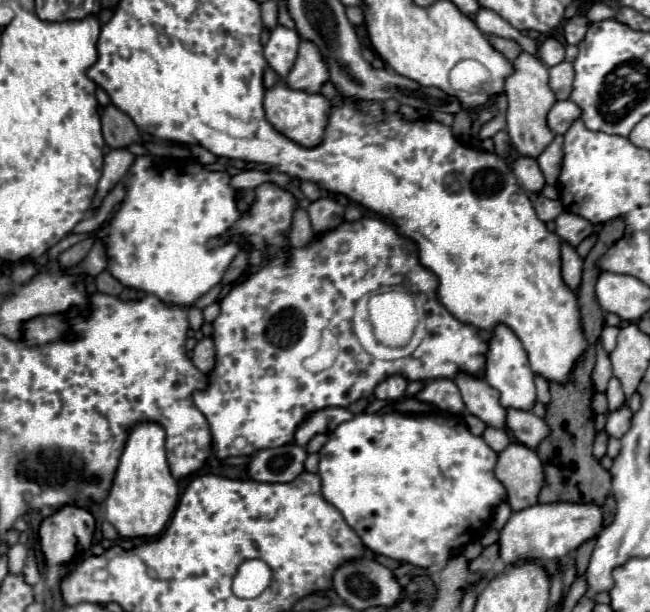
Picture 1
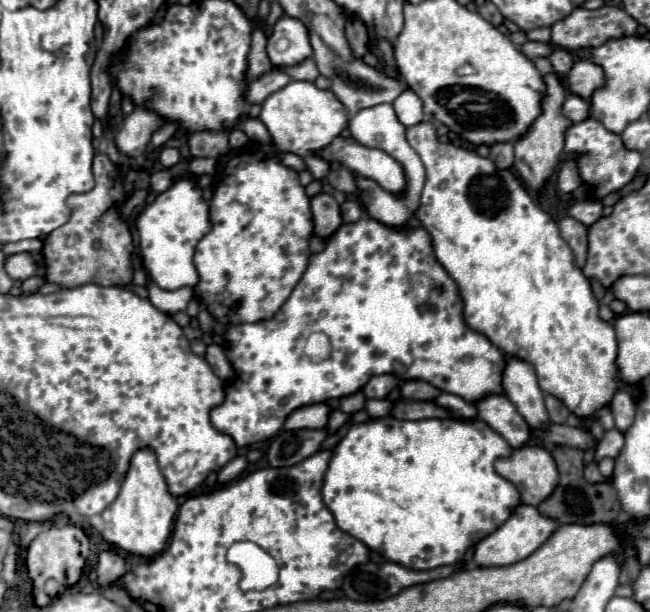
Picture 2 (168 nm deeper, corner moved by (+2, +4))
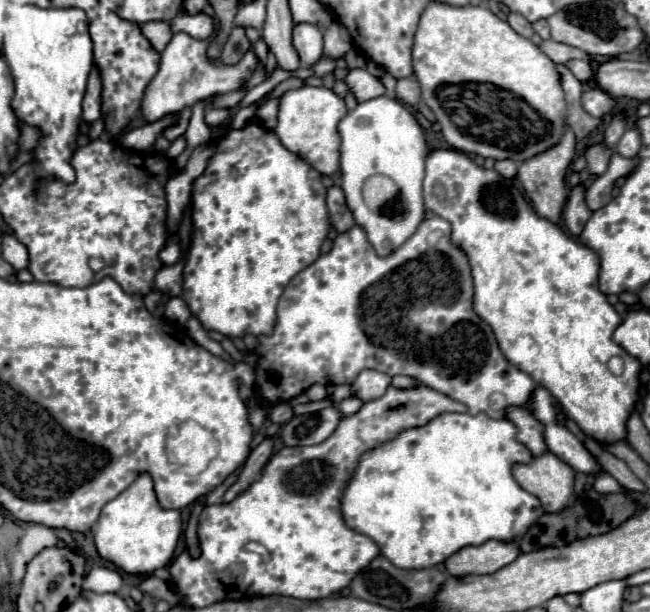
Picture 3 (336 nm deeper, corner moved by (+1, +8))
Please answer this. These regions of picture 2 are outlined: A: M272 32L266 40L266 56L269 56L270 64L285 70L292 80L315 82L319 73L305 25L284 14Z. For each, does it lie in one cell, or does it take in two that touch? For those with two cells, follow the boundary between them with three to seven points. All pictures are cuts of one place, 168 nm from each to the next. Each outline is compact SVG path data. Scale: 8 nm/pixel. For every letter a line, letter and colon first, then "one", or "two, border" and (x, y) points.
A: two, border (311, 57), (304, 58), (299, 63), (291, 66), (281, 67)

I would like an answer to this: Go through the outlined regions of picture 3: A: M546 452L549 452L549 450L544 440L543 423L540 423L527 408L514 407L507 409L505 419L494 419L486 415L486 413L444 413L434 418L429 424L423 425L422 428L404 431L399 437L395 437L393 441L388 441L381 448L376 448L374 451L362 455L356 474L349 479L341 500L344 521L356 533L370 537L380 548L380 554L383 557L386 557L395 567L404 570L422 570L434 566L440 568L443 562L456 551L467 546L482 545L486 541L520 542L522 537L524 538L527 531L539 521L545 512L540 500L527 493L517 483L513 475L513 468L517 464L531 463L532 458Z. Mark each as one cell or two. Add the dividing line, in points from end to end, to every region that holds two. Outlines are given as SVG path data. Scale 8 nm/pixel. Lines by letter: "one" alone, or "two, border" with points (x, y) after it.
A: two, border (505, 419), (507, 418), (517, 428), (516, 437), (534, 456)

